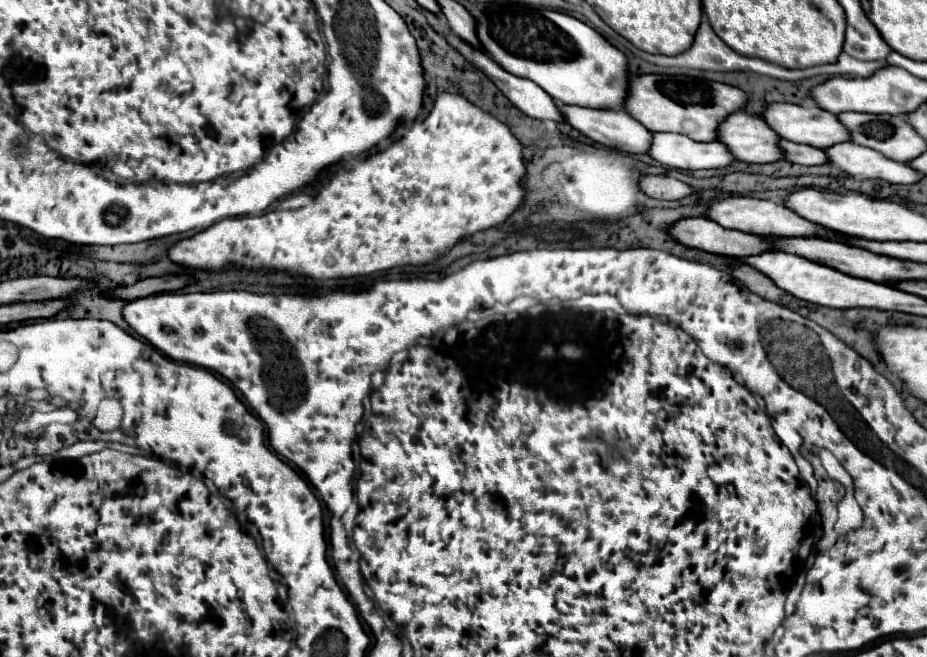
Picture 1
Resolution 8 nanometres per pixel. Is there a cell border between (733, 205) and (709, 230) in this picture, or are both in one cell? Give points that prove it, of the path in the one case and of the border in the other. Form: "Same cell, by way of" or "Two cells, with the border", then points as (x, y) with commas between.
Two cells, with the border (706, 216), (710, 220), (715, 220), (724, 228), (773, 238)

